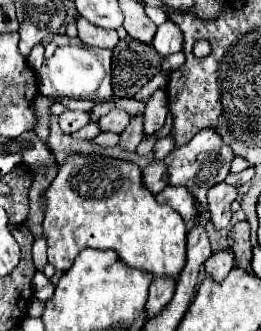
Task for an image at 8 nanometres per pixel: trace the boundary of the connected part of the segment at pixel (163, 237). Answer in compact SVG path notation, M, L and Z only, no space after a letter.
M69 153L59 165L57 177L51 181L43 195L45 217L43 217L43 237L47 239L47 261L57 271L67 271L81 249L115 249L119 257L135 269L153 273L155 277L173 277L177 279L185 265L185 241L187 229L181 215L155 201L155 195L143 185L141 169L133 161L113 159L105 155L85 155Z

